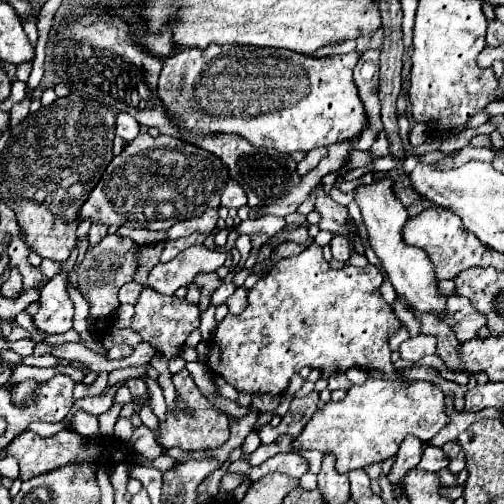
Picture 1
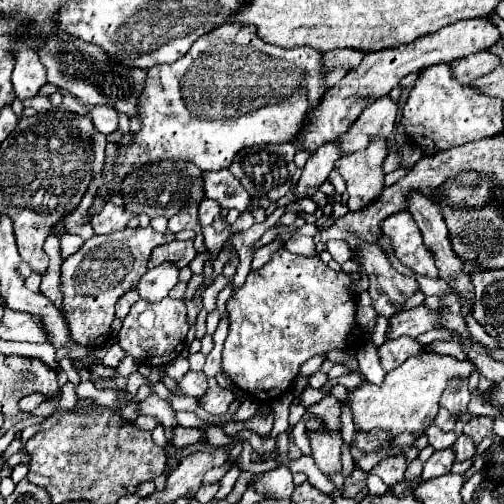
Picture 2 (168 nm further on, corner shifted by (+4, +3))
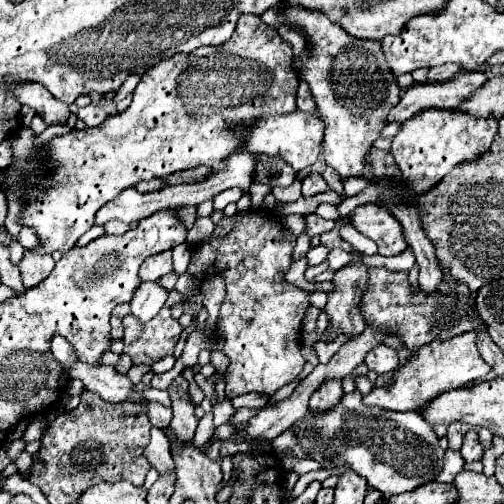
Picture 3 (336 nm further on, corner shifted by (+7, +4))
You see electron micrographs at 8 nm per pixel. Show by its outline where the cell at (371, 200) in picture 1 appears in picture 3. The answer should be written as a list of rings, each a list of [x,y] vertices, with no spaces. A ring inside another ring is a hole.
[[[284,1],[276,7],[288,23],[300,27],[308,39],[308,55],[294,57],[292,69],[298,79],[310,85],[310,93],[316,101],[318,115],[324,121],[322,153],[326,165],[334,167],[342,179],[360,175],[366,167],[366,157],[372,143],[380,137],[388,121],[388,111],[400,101],[400,87],[392,75],[390,65],[384,59],[380,41],[364,41],[348,35],[340,25],[332,23],[324,13],[310,11],[298,5],[286,5]]]

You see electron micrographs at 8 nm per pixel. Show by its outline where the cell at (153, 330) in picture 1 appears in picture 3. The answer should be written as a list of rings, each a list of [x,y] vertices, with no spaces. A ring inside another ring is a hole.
[[[166,307],[146,323],[128,315],[122,319],[122,325],[124,353],[132,357],[134,365],[154,365],[164,355],[172,355],[182,333],[180,323],[172,319]]]

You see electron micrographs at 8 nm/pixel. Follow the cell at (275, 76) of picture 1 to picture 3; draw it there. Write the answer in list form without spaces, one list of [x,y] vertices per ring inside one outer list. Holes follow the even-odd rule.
[[[240,15],[238,23],[236,23],[236,29],[234,29],[234,35],[222,43],[220,47],[200,47],[188,55],[174,55],[172,59],[164,59],[160,61],[156,67],[148,69],[136,91],[134,91],[134,99],[132,103],[128,105],[126,111],[114,115],[114,117],[108,117],[102,125],[98,127],[92,127],[92,129],[72,129],[70,133],[64,133],[64,135],[58,135],[54,139],[50,139],[48,143],[42,145],[42,149],[46,151],[44,155],[44,161],[46,165],[52,169],[52,181],[48,183],[48,187],[44,189],[44,193],[36,199],[24,199],[22,201],[22,207],[20,207],[20,215],[18,215],[18,223],[24,227],[32,227],[36,237],[40,239],[40,247],[36,247],[36,253],[40,255],[50,255],[54,251],[60,251],[60,253],[66,253],[70,251],[76,241],[94,225],[94,215],[96,211],[106,205],[108,201],[112,201],[114,197],[118,197],[124,189],[128,187],[134,187],[138,181],[148,181],[148,179],[156,179],[156,177],[164,177],[164,175],[170,175],[174,171],[182,171],[182,169],[190,169],[190,167],[196,167],[196,165],[206,165],[210,169],[220,169],[224,167],[224,157],[230,155],[234,149],[236,149],[236,143],[240,143],[240,127],[248,127],[250,119],[254,119],[256,115],[262,115],[262,113],[292,113],[296,109],[296,89],[298,89],[298,77],[292,69],[292,47],[278,35],[276,29],[268,27],[258,15]]]

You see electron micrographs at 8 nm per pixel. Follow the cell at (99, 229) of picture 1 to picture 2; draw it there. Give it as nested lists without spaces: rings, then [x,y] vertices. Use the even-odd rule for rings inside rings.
[[[107,202],[103,206],[103,210],[91,218],[91,226],[93,226],[95,234],[111,234],[115,230],[125,228],[129,218],[133,218],[129,212],[123,212],[123,208],[119,208],[117,204]]]

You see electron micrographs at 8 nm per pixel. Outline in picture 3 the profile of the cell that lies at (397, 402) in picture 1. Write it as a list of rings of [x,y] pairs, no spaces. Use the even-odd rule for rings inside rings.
[[[470,331],[450,341],[436,341],[424,345],[408,363],[400,365],[398,377],[390,389],[376,387],[364,397],[364,403],[378,405],[390,411],[416,411],[420,403],[428,403],[428,399],[434,399],[434,395],[440,395],[440,391],[450,391],[452,387],[466,387],[486,377],[490,373],[490,365],[482,359],[476,341],[478,333]]]

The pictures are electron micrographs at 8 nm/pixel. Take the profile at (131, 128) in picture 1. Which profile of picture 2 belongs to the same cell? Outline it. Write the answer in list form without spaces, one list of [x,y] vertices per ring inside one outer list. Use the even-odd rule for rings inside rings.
[[[107,106],[91,108],[91,118],[97,132],[101,134],[111,134],[119,128],[119,112],[115,108],[107,108]]]

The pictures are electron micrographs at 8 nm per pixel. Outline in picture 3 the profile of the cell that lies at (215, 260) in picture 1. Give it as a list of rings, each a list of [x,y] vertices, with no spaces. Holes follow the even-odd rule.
[[[156,281],[152,283],[142,283],[138,289],[136,289],[136,295],[134,299],[130,301],[130,307],[132,307],[132,315],[138,319],[138,321],[150,321],[166,303],[168,299],[168,291],[164,287],[160,287]]]

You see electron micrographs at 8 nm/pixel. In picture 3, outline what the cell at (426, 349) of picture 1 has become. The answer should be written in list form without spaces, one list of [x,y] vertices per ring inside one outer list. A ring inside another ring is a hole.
[[[380,345],[380,347],[374,347],[372,351],[368,351],[368,355],[364,357],[364,363],[368,365],[370,371],[374,371],[378,375],[394,371],[400,365],[396,351],[386,345]]]

